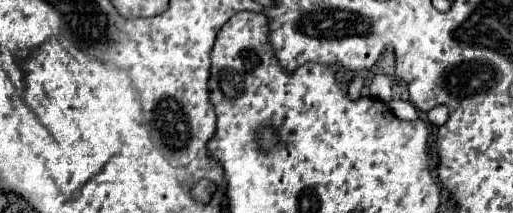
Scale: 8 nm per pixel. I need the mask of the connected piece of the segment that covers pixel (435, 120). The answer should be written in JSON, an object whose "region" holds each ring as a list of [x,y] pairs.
{"region":[[[438,105],[438,107],[434,107],[432,111],[428,111],[426,115],[428,115],[428,121],[430,121],[432,125],[444,125],[446,119],[448,119],[448,107]]]}

